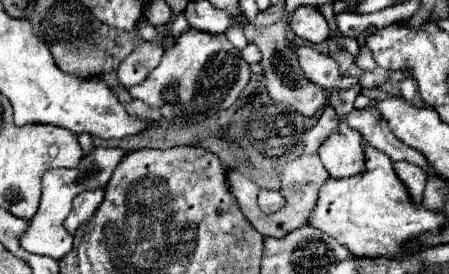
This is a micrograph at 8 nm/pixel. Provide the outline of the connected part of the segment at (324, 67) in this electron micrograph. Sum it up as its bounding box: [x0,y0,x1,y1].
[297,47,359,89]

